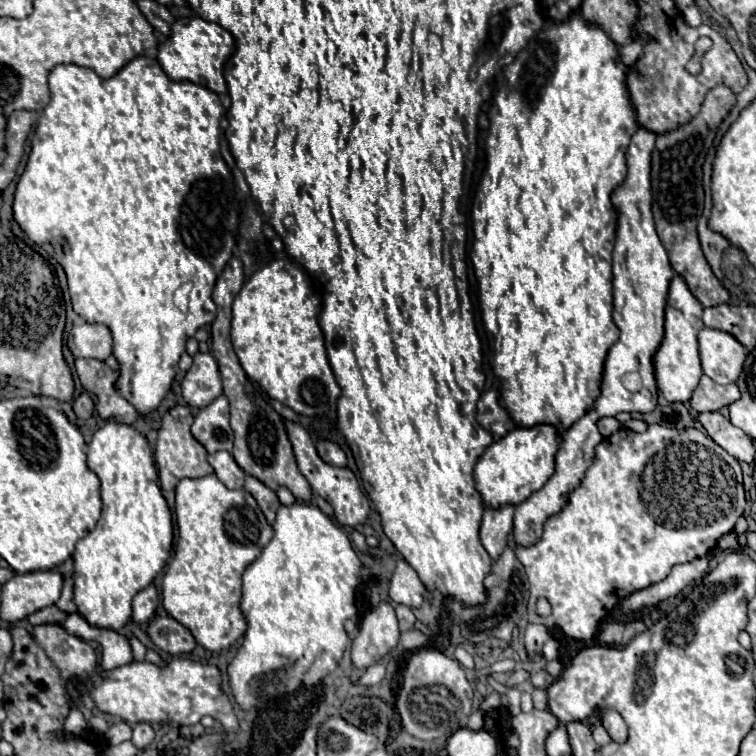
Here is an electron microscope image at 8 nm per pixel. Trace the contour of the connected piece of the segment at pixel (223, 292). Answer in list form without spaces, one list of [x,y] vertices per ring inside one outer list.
[[[232,258],[224,272],[220,274],[214,292],[212,292],[212,300],[218,306],[216,312],[216,320],[212,322],[212,356],[218,362],[220,368],[220,378],[222,378],[222,386],[224,386],[224,396],[230,402],[230,426],[234,430],[234,460],[238,462],[238,466],[258,478],[260,482],[264,482],[268,488],[278,488],[278,486],[286,486],[296,500],[304,500],[308,502],[312,498],[312,490],[308,480],[300,474],[296,458],[294,458],[294,450],[288,438],[288,430],[284,424],[284,418],[270,406],[270,396],[254,382],[246,376],[246,372],[242,370],[234,350],[232,350],[232,342],[230,342],[230,322],[232,322],[232,302],[236,298],[236,294],[240,292],[244,284],[244,274],[242,274],[242,262],[238,258]]]

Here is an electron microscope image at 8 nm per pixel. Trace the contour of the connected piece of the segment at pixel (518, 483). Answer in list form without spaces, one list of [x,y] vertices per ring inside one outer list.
[[[536,424],[530,428],[518,426],[500,440],[494,440],[480,456],[474,468],[476,488],[482,502],[496,508],[502,504],[520,504],[538,492],[554,474],[556,452],[562,444],[562,434],[552,424]]]

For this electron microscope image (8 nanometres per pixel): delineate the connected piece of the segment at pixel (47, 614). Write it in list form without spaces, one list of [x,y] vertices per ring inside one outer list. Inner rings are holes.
[[[48,606],[48,608],[42,608],[38,612],[34,612],[32,616],[28,616],[30,624],[38,626],[38,624],[64,624],[64,620],[68,618],[66,612],[62,612],[58,606]]]

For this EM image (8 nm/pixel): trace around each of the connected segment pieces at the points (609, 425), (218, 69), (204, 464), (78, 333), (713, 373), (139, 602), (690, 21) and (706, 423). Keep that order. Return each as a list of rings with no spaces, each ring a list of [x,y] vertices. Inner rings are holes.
[[[604,418],[604,420],[600,420],[598,428],[600,428],[600,434],[602,434],[604,438],[608,438],[612,432],[616,432],[618,428],[622,428],[622,424],[620,424],[616,418]]]
[[[198,16],[194,18],[180,18],[172,26],[172,36],[162,42],[158,60],[164,68],[164,72],[172,80],[188,80],[194,84],[200,84],[216,94],[226,94],[226,80],[224,80],[224,64],[234,54],[234,38],[228,30],[214,22],[206,22]]]
[[[176,406],[162,418],[162,428],[158,432],[154,458],[156,458],[156,466],[158,466],[160,486],[166,492],[174,490],[182,478],[202,478],[202,476],[214,474],[214,468],[206,460],[206,448],[190,432],[192,422],[194,422],[194,416],[188,406]]]
[[[82,324],[72,328],[70,350],[74,358],[106,360],[114,350],[112,332],[104,324]]]
[[[702,328],[698,334],[702,370],[718,384],[736,382],[746,358],[744,346],[728,332]]]
[[[152,584],[144,590],[140,590],[132,600],[132,618],[134,618],[134,622],[146,624],[154,616],[156,604],[158,604],[158,592]]]
[[[688,6],[682,14],[684,14],[684,22],[686,22],[688,26],[696,28],[696,26],[700,26],[700,24],[702,24],[702,18],[700,18],[700,12],[698,12],[698,8],[696,8],[696,6]]]
[[[702,412],[698,416],[698,422],[704,426],[708,436],[720,444],[726,452],[730,452],[734,458],[742,462],[754,460],[754,446],[752,440],[736,428],[728,418],[724,418],[720,412]]]

